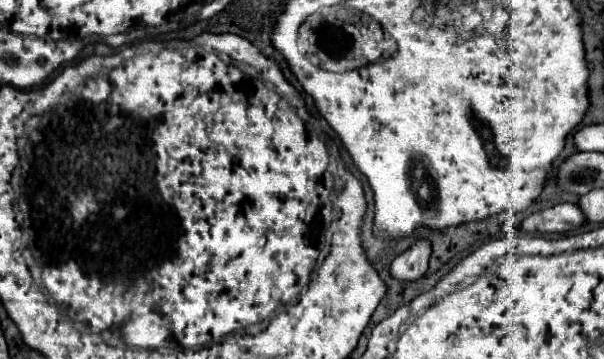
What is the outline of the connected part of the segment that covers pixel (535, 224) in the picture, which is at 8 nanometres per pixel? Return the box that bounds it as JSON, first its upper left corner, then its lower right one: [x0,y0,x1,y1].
[522,203,586,233]

